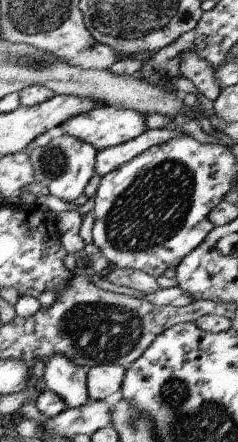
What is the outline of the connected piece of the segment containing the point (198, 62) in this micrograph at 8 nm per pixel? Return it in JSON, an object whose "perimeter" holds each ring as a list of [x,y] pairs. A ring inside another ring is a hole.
{"perimeter":[[[188,50],[181,59],[178,71],[180,76],[190,80],[207,100],[213,102],[217,98],[221,88],[214,80],[211,65],[205,60],[201,60],[198,55]]]}

